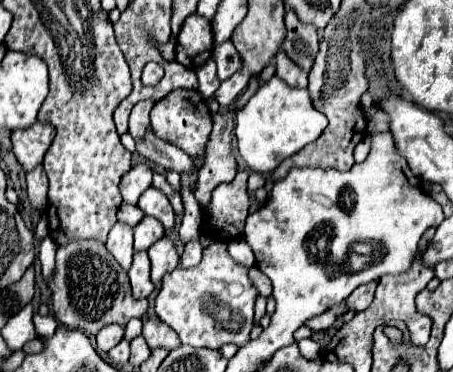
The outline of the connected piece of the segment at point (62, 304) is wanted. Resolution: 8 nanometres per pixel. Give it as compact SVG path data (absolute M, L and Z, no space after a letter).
M71 240L57 248L55 272L49 278L51 314L67 326L85 334L97 334L107 324L125 326L131 318L141 318L149 304L135 300L129 292L129 276L99 240Z

